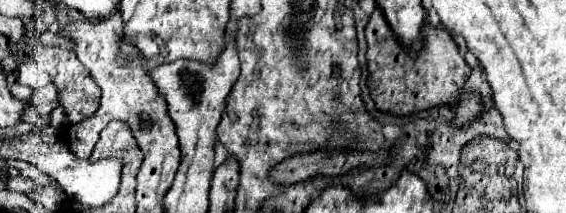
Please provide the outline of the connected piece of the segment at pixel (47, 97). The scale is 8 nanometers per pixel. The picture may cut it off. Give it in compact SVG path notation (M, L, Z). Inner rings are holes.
M48 85L48 87L42 87L38 91L34 91L32 99L28 101L28 121L36 127L36 125L42 125L50 111L58 105L58 91L54 85Z

